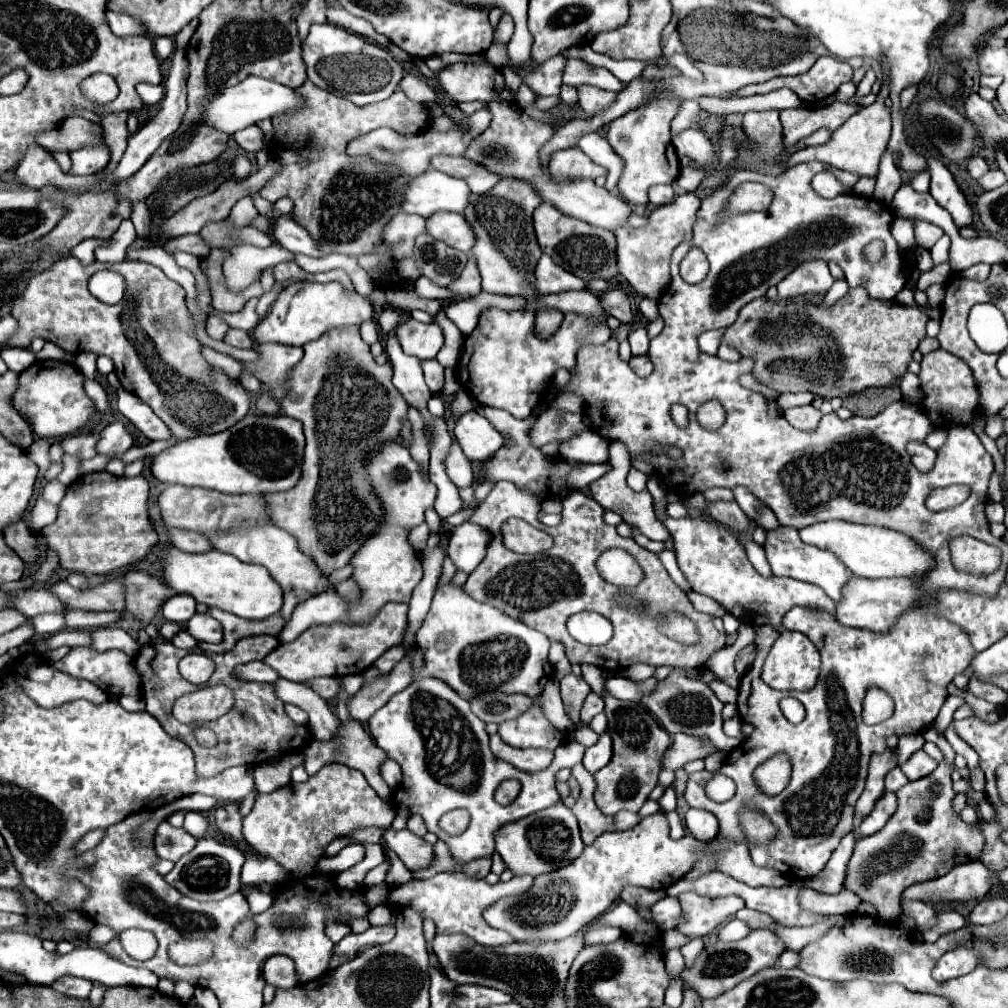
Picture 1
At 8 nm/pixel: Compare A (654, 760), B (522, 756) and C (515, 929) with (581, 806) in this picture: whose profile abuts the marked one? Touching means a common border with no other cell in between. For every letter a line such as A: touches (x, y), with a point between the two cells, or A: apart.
A: touches (600, 809)
B: apart
C: touches (612, 831)

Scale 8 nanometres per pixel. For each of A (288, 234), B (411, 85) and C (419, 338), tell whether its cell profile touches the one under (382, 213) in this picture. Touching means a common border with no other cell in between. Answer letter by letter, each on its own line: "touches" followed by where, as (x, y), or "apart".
A: touches (308, 234)
B: touches (408, 98)
C: apart

